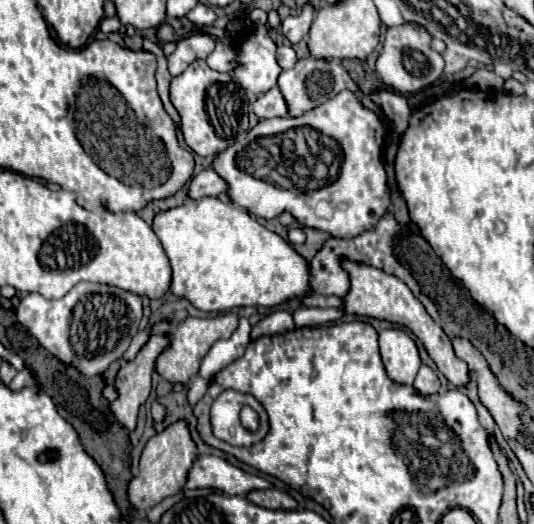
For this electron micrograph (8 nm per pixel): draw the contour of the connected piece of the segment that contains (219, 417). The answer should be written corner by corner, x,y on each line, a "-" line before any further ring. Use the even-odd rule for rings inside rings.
226,389
218,395
218,399
212,405
212,429
218,439
224,439
224,441
228,441
232,445
240,445
240,447
252,447
254,443
260,443
266,437
270,425
268,425
268,415
266,415
264,407
252,395
244,395
244,393
-
244,405
250,405
260,415
258,433
248,433
242,427
238,415

